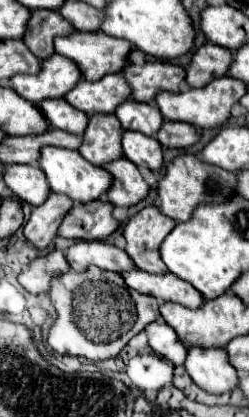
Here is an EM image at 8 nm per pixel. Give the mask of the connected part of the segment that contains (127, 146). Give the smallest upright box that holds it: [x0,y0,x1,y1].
[122,132,164,172]

